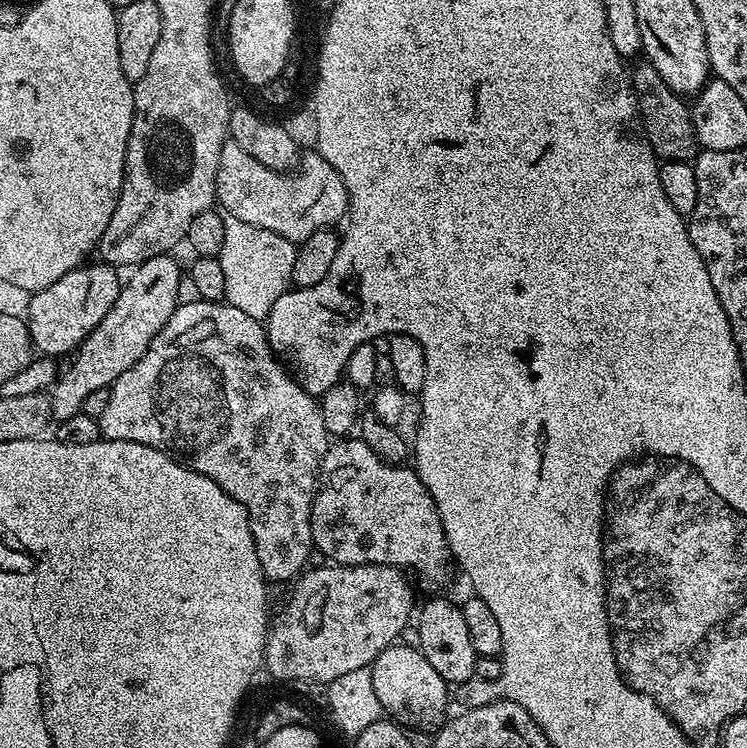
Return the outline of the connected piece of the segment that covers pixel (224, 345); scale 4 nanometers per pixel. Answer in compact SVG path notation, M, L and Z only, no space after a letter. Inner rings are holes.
M201 299L189 304L179 303L176 305L174 314L170 314L170 320L184 320L184 324L180 324L180 344L156 344L156 348L152 348L152 352L146 350L146 354L142 354L142 358L138 358L138 362L134 362L136 372L126 370L128 376L125 376L124 373L121 375L124 378L124 416L108 416L108 420L99 422L100 435L105 440L129 440L156 448L159 452L167 452L181 464L213 480L222 491L230 494L230 498L234 498L248 511L248 521L252 527L258 562L264 571L265 581L295 581L296 577L305 571L304 563L307 562L308 555L313 555L314 552L312 527L310 526L312 497L318 487L321 477L320 466L324 463L324 455L327 454L330 443L330 435L324 425L317 397L309 394L295 375L290 374L289 369L278 359L277 353L273 352L271 344L268 343L265 325L259 319L236 309L234 305Z

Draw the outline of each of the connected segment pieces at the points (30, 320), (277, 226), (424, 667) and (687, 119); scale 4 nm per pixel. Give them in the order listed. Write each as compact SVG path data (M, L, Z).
M103 262L85 263L70 270L50 286L31 293L26 323L32 336L32 346L37 353L60 358L63 352L75 353L87 336L106 318L114 298L118 298L122 276L111 264Z
M230 138L224 141L218 158L216 200L224 212L229 212L252 226L273 231L299 246L310 234L335 229L348 215L348 191L342 178L332 172L330 162L318 160L305 151L303 171L294 177L262 166L242 146Z
M395 644L388 647L370 665L374 692L381 709L387 713L389 711L388 714L391 717L409 729L437 729L447 717L448 696L450 700L449 685L434 669L434 666L426 661L425 656L417 647L402 645Z
M641 62L636 69L631 69L630 79L632 91L636 93L638 119L644 129L654 154L664 162L669 160L695 161L698 155L696 131L689 105L666 82L662 82L662 74L654 70L654 66Z

